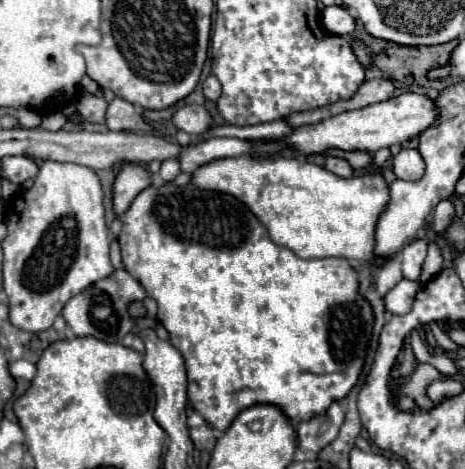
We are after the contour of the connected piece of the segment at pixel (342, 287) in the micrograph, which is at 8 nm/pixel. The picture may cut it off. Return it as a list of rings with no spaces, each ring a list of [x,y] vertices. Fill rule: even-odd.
[[[190,183],[186,187],[174,187],[174,185],[162,185],[162,187],[146,187],[138,197],[132,201],[130,209],[122,215],[122,233],[118,237],[120,249],[122,249],[122,261],[126,271],[136,277],[144,289],[146,295],[156,299],[158,303],[158,321],[166,327],[170,333],[170,343],[182,353],[186,361],[188,371],[188,399],[192,407],[216,429],[224,431],[234,417],[254,405],[254,403],[276,403],[282,407],[282,411],[288,415],[292,423],[300,423],[310,419],[312,415],[326,413],[328,405],[336,399],[342,399],[348,395],[348,391],[356,385],[360,369],[366,359],[368,349],[368,337],[372,331],[372,309],[370,303],[364,301],[358,291],[358,279],[350,263],[342,257],[324,257],[324,259],[300,259],[296,253],[292,253],[286,247],[278,247],[270,241],[268,231],[264,225],[246,209],[246,205],[238,203],[234,197],[216,193],[216,191],[200,191],[192,187]]]

